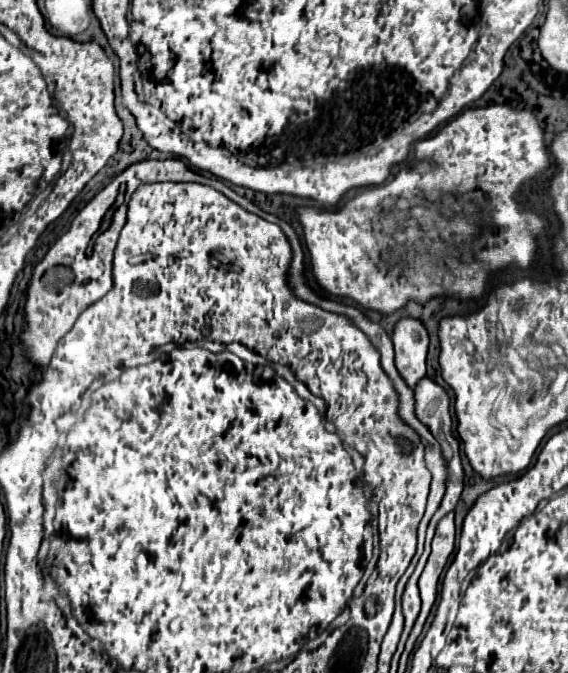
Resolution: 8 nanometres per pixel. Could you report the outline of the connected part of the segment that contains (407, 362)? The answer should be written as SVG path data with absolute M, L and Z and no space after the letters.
M414 317L400 319L392 331L392 343L396 351L396 367L414 389L418 379L426 375L426 353L430 339L424 321Z

